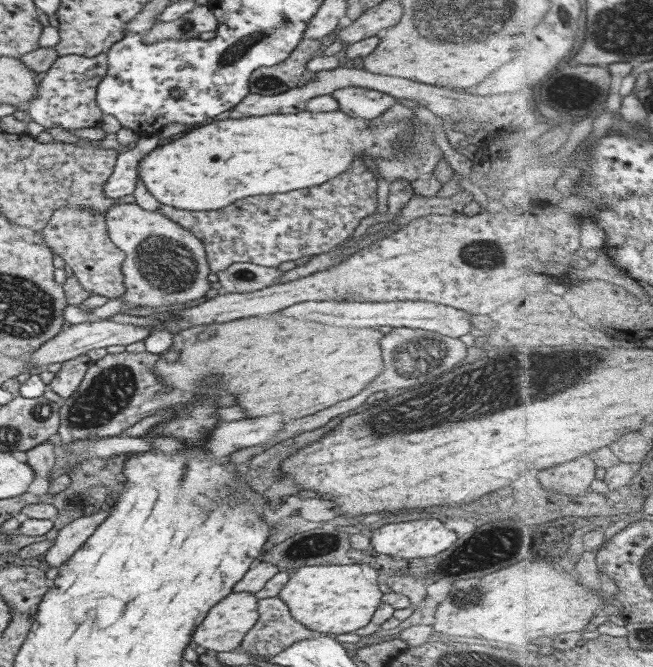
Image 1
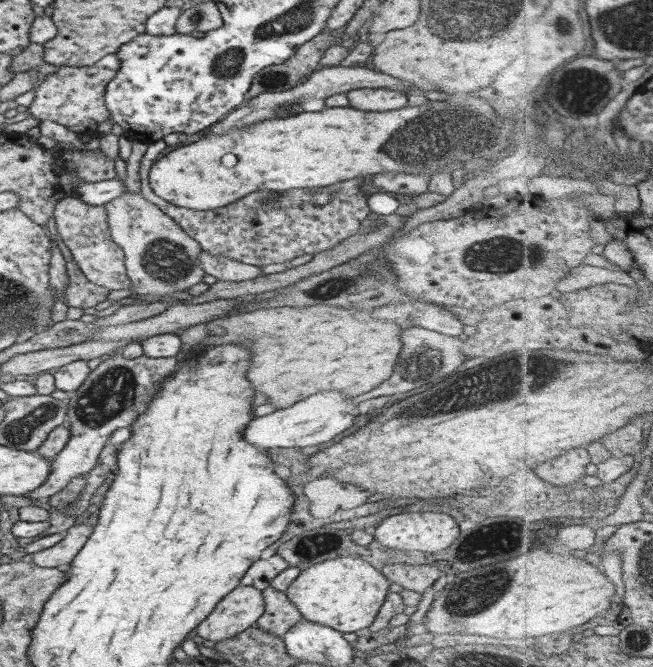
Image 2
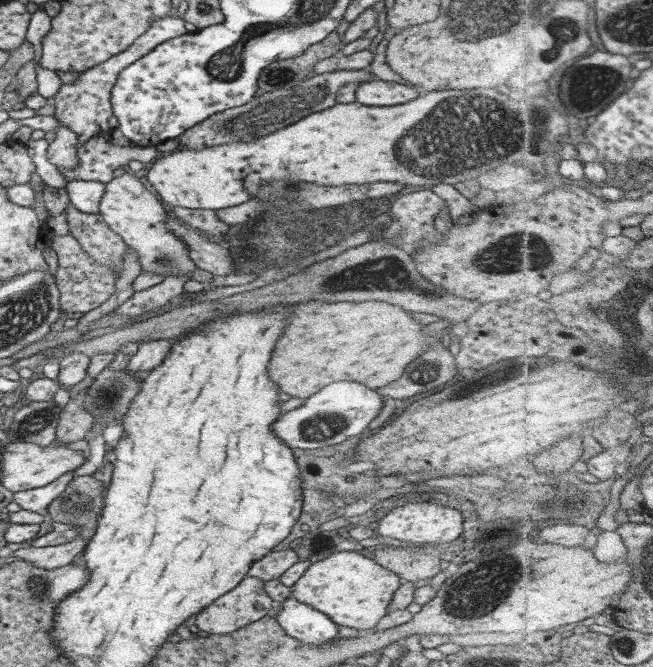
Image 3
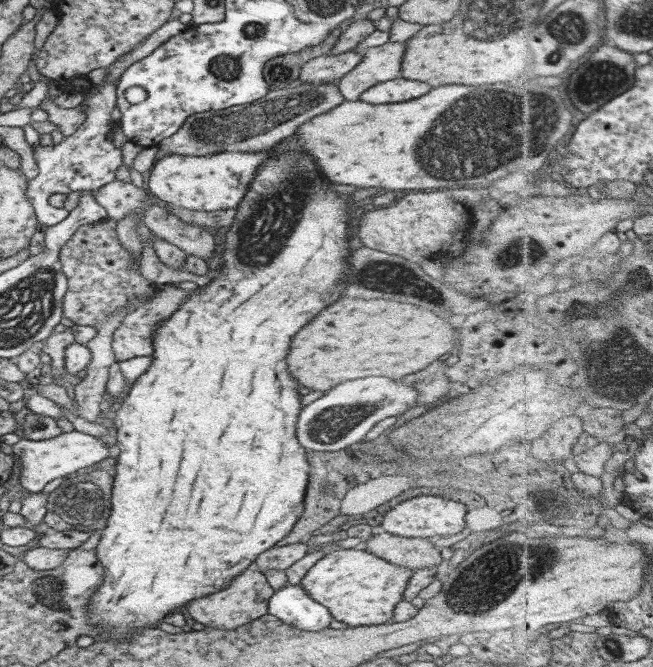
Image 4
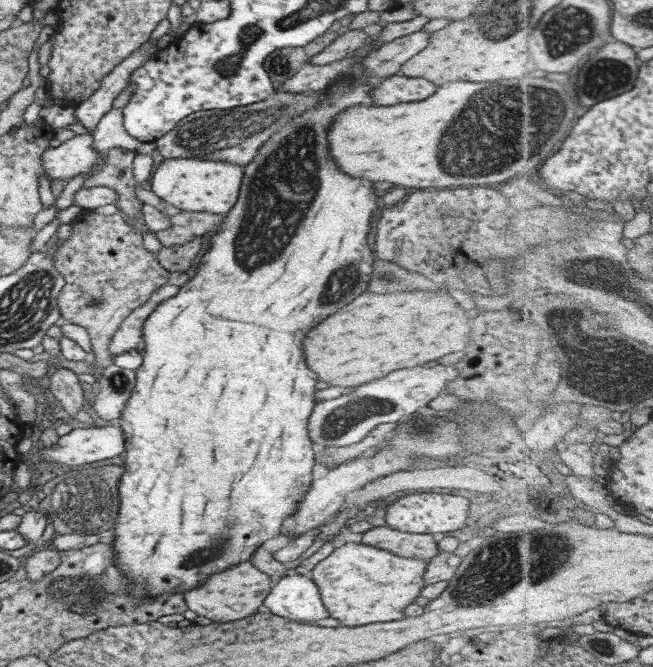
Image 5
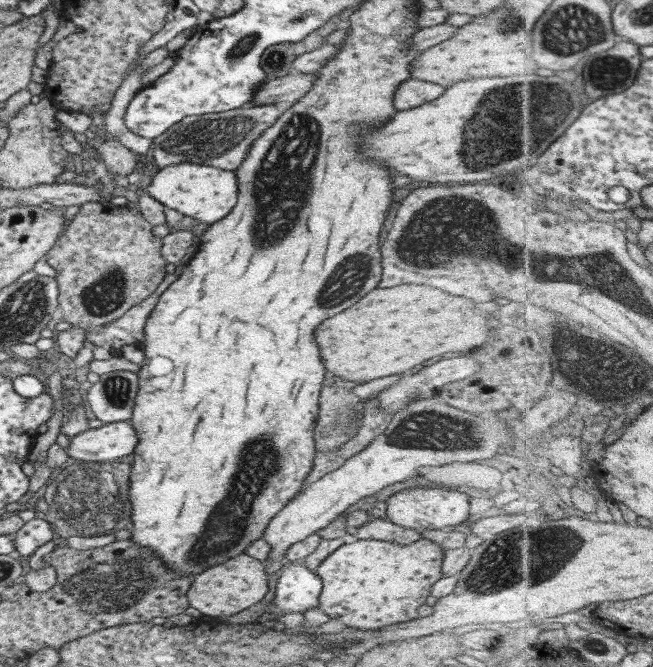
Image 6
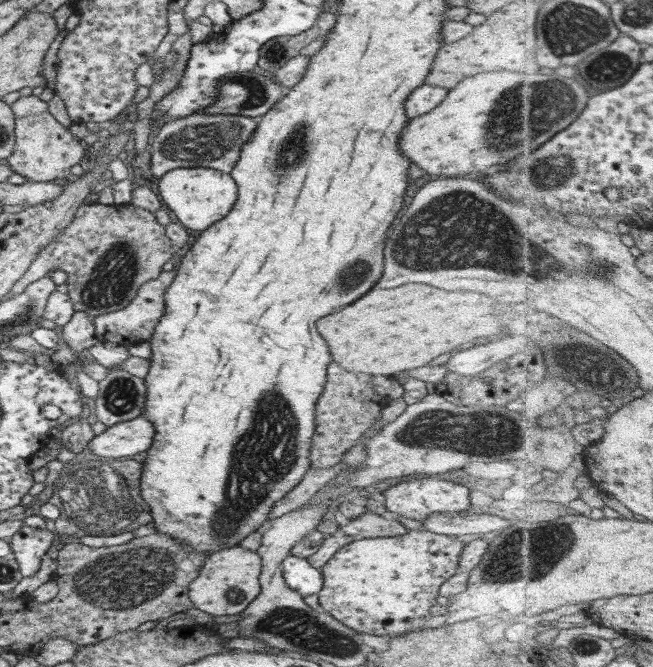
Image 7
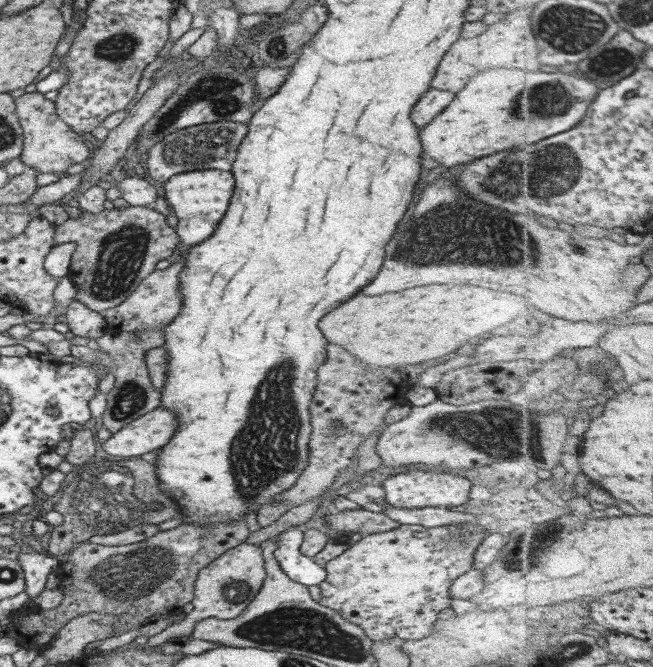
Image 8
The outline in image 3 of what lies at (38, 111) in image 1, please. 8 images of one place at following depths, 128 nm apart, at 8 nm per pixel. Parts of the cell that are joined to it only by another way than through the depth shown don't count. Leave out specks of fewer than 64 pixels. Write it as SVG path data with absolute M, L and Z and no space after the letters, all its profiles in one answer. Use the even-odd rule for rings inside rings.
M166 15L164 18L154 20L154 22L150 22L149 24L150 28L127 49L124 49L117 55L111 56L106 62L102 62L102 64L80 72L75 82L72 84L62 84L60 91L52 98L55 101L48 100L48 104L55 103L56 105L54 118L60 124L68 126L77 135L78 144L76 145L75 154L77 166L73 170L57 167L59 174L66 178L66 183L70 182L70 180L88 180L106 184L113 179L113 172L120 166L128 165L134 160L148 164L158 154L156 146L152 144L133 150L127 146L116 148L110 142L111 133L114 130L109 126L109 118L113 116L111 93L117 76L124 68L130 66L130 64L134 64L136 60L140 60L148 52L152 52L158 44L162 44L162 42L166 42L166 40L170 40L171 38L176 38L176 36L182 36L190 30L188 23L182 17L176 15Z

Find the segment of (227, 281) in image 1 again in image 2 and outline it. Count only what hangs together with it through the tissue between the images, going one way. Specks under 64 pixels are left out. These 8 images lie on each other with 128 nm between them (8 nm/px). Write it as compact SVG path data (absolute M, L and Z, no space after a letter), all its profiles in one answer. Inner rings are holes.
M200 251L200 264L205 274L215 276L218 281L242 282L264 274L261 267L246 264L230 257L220 257Z

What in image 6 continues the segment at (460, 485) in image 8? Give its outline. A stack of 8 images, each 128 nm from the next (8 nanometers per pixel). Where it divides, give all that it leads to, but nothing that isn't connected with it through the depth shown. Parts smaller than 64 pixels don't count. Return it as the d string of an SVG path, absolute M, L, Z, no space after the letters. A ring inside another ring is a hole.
M415 487L392 494L386 501L386 514L390 522L406 528L451 529L466 523L470 514L470 498L464 492L443 487Z

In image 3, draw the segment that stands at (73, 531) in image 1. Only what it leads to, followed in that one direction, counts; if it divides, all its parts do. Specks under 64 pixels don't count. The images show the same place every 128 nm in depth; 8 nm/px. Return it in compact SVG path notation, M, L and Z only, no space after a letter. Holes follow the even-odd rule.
M78 536L76 540L72 540L68 544L50 547L30 546L25 549L18 549L12 554L34 565L35 568L52 571L72 563L76 554L84 550L86 544L88 544L88 540Z

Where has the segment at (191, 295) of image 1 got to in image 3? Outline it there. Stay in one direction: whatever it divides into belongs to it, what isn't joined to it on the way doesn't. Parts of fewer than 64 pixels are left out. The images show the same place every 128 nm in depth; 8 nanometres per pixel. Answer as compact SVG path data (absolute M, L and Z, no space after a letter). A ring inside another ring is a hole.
M127 172L107 182L104 195L99 200L99 213L126 246L138 253L142 272L160 274L166 278L178 273L192 274L196 269L196 264L188 258L186 244L165 226L167 214L160 200L148 191L136 176Z

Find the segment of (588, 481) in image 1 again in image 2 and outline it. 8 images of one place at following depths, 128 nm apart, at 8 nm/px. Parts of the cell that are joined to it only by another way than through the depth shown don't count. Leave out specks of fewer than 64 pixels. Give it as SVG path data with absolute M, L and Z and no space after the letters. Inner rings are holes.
M576 448L564 456L556 456L542 466L536 468L536 472L554 484L574 484L576 478L582 478L586 472L586 466L592 462L586 448Z

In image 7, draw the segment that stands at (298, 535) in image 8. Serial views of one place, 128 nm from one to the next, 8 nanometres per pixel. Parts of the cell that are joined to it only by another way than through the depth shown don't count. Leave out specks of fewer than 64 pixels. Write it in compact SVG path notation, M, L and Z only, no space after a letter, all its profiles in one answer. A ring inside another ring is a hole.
M288 555L281 567L286 585L296 590L303 598L318 594L323 588L323 574L314 568L308 559Z

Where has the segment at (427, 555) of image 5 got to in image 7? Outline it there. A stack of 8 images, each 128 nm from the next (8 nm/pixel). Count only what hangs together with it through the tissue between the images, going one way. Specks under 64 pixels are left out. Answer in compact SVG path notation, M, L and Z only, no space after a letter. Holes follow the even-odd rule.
M369 512L350 519L348 522L341 522L339 529L339 532L358 539L400 536L406 531L408 531L406 527L393 517Z

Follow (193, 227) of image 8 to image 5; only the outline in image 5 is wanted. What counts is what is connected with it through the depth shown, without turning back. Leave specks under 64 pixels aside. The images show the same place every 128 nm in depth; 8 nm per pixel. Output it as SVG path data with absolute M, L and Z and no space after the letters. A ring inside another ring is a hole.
M197 159L164 160L152 174L150 190L162 200L188 212L227 214L238 200L242 167L224 162Z

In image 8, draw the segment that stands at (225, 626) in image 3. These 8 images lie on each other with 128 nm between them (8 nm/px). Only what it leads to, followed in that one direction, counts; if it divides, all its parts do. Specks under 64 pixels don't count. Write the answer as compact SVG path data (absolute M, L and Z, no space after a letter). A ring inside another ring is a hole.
M244 542L226 550L198 573L192 600L192 605L194 605L192 612L188 613L183 621L168 628L156 639L157 642L159 644L169 643L171 640L176 641L178 638L190 636L198 621L208 618L220 620L237 618L258 595L266 576L262 548L259 545Z

